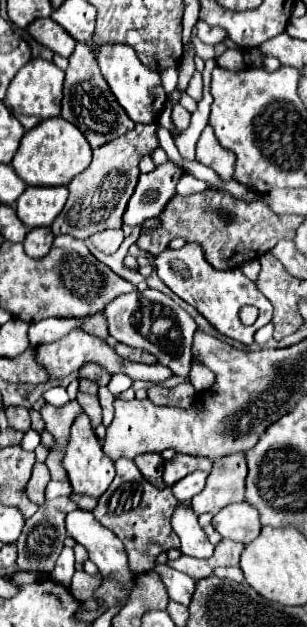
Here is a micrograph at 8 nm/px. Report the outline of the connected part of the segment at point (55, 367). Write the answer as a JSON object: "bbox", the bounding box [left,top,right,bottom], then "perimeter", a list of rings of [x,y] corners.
{"bbox":[38,329,174,383],"perimeter":[[[74,329],[70,331],[66,337],[54,341],[54,343],[46,343],[46,345],[40,345],[38,347],[38,361],[48,369],[50,373],[50,379],[62,379],[66,375],[70,375],[72,371],[78,371],[84,363],[88,361],[94,361],[94,363],[100,363],[104,369],[108,369],[110,373],[126,373],[130,375],[130,379],[140,379],[140,381],[152,381],[152,383],[162,383],[166,381],[168,377],[172,377],[174,373],[170,369],[166,369],[164,365],[160,363],[154,363],[154,365],[146,365],[146,363],[132,363],[132,361],[126,361],[124,357],[118,357],[118,353],[104,341],[104,339],[98,339],[94,335],[88,335],[80,329]]]}

